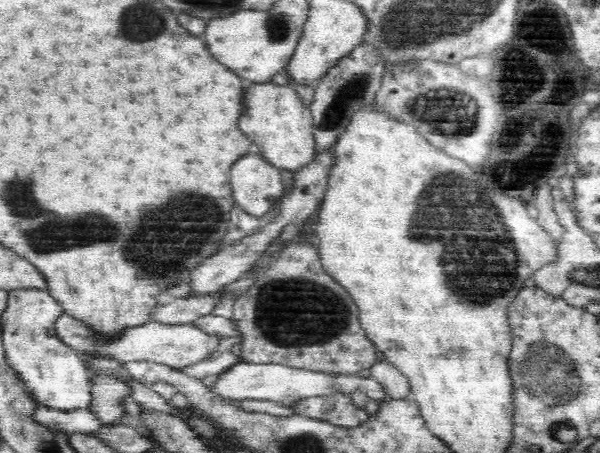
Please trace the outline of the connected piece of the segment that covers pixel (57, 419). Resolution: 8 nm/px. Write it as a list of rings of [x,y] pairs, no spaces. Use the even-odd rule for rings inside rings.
[[[42,407],[32,409],[29,420],[48,431],[70,434],[73,432],[98,432],[102,425],[98,423],[87,408],[70,410],[69,413],[58,412]]]

